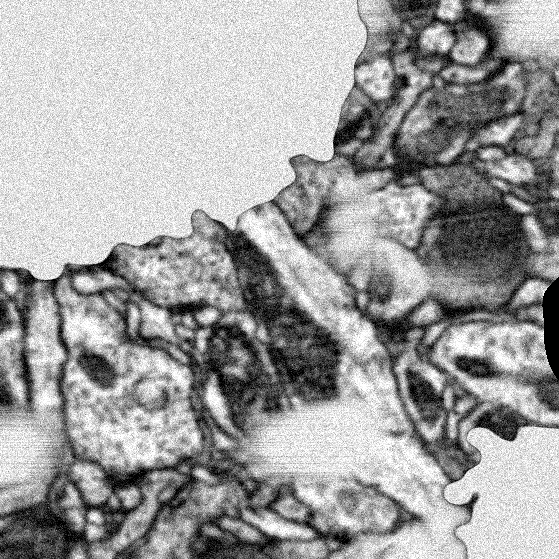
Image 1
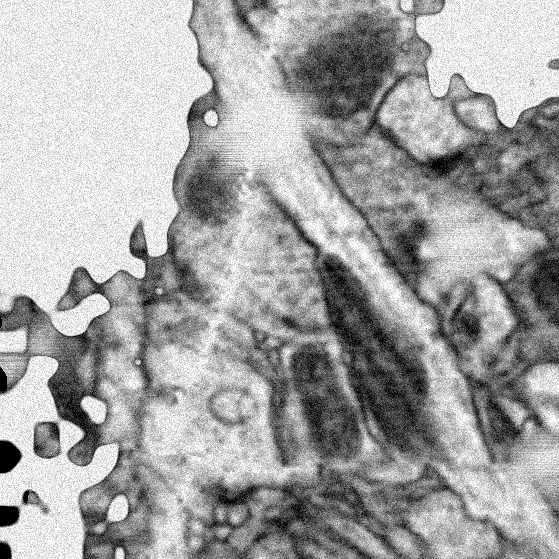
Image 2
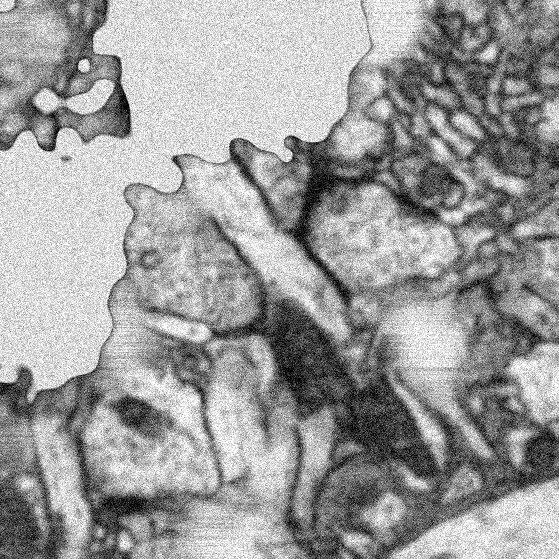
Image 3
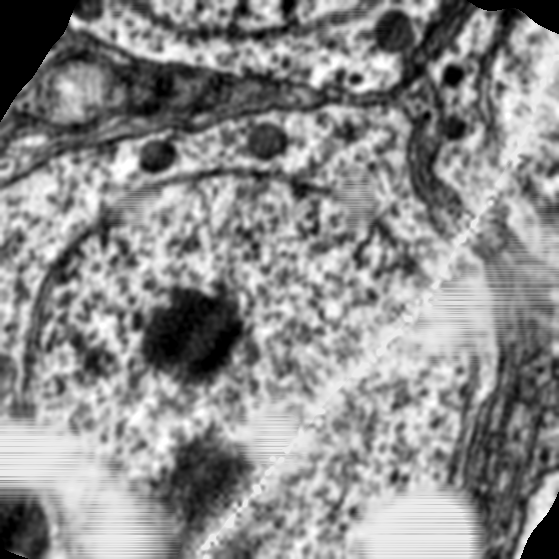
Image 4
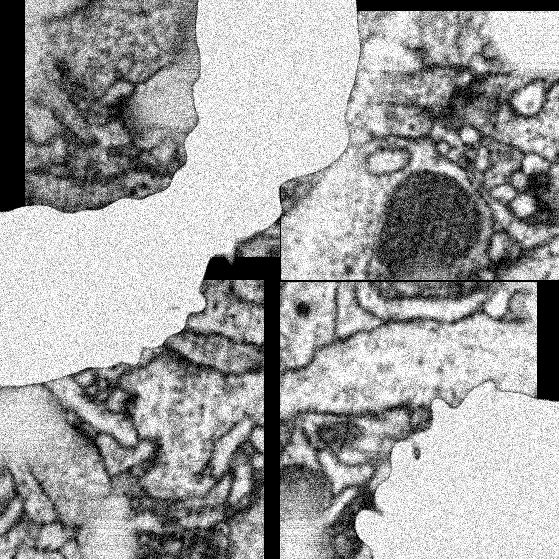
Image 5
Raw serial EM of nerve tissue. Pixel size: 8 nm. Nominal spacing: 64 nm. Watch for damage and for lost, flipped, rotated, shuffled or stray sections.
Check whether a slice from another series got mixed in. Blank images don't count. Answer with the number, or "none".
4

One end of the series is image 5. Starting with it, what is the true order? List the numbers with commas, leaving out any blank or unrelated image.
5, 1, 2, 3

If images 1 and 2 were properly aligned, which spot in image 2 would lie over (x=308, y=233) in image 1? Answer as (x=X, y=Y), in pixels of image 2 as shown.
(x=399, y=259)

